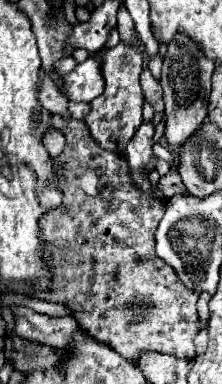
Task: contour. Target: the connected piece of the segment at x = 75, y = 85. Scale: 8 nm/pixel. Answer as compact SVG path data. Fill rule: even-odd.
M90 56L78 64L70 74L62 78L58 90L72 102L90 102L104 90L104 78L100 72L100 58Z

